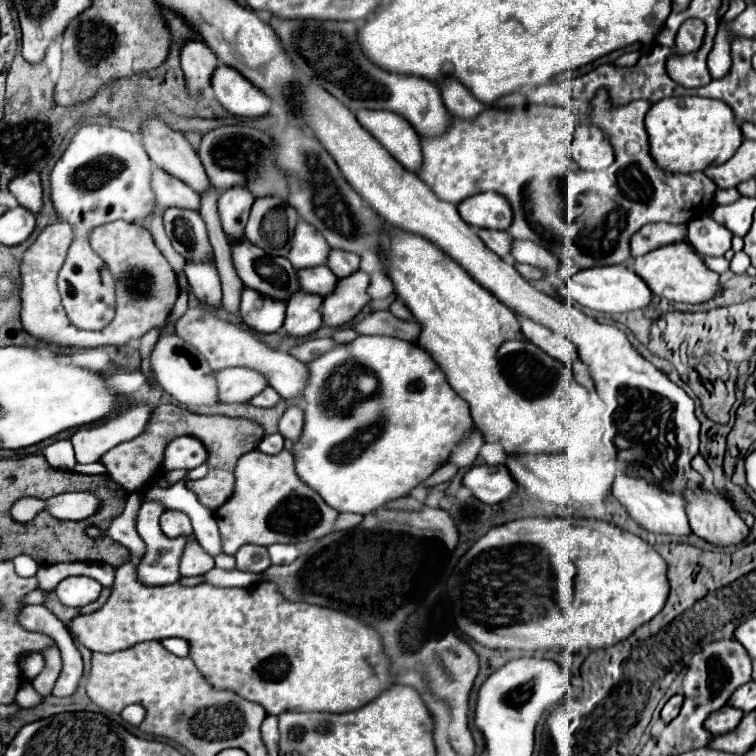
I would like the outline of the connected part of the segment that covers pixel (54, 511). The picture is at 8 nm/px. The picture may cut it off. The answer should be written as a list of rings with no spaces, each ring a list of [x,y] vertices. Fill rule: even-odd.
[[[90,492],[58,494],[44,502],[44,508],[58,520],[86,520],[98,510],[98,498]]]

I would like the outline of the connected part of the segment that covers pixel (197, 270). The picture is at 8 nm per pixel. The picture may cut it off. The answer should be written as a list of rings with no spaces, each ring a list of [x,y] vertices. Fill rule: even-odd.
[[[212,260],[206,262],[186,262],[184,264],[186,278],[190,282],[192,292],[196,298],[204,304],[218,306],[222,302],[222,290],[220,290],[220,276]]]

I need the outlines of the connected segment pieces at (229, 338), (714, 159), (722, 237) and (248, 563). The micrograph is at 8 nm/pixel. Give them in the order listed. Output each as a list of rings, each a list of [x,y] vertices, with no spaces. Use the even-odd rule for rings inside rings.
[[[188,306],[184,316],[178,318],[178,322],[176,322],[176,334],[182,340],[194,344],[194,348],[198,348],[198,352],[202,352],[202,356],[206,356],[212,370],[222,370],[222,368],[230,368],[230,366],[252,368],[252,370],[260,372],[282,398],[296,398],[298,394],[302,394],[302,388],[306,384],[306,364],[302,364],[300,360],[294,360],[294,356],[290,356],[286,352],[266,346],[264,342],[260,342],[254,336],[254,332],[218,318],[210,308]]]
[[[682,96],[662,98],[648,110],[644,118],[648,134],[650,156],[666,172],[694,172],[712,164],[724,164],[742,144],[740,126],[734,122],[734,114],[720,100]]]
[[[710,216],[690,220],[690,244],[700,254],[724,256],[724,252],[730,250],[730,240],[732,234],[726,230],[726,226],[714,222]]]
[[[242,546],[236,552],[236,568],[244,572],[264,572],[270,566],[268,550],[262,546]]]

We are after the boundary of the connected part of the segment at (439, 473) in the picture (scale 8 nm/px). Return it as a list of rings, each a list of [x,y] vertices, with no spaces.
[[[444,464],[442,468],[438,468],[432,476],[430,476],[430,480],[426,480],[422,486],[436,486],[436,484],[440,484],[440,482],[446,482],[446,480],[452,480],[452,476],[458,472],[458,468],[454,466],[454,464]]]

